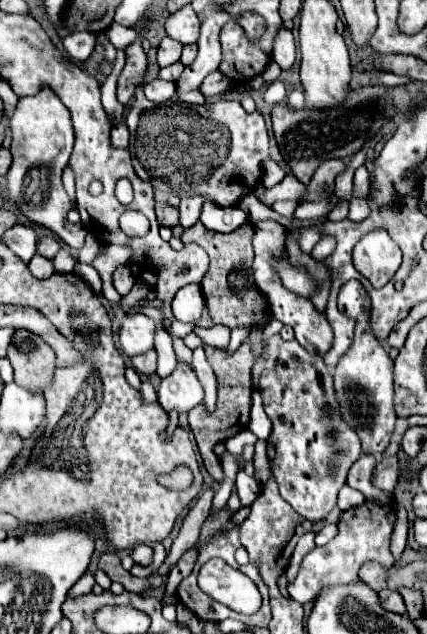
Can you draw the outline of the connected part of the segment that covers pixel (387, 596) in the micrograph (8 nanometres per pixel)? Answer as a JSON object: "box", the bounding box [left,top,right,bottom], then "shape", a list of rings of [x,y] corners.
{"box":[379,589,405,613],"shape":[[[383,589],[379,591],[379,603],[381,607],[385,607],[387,611],[393,611],[393,613],[405,613],[405,603],[403,603],[403,597],[397,593],[397,591],[391,591],[391,589]]]}

